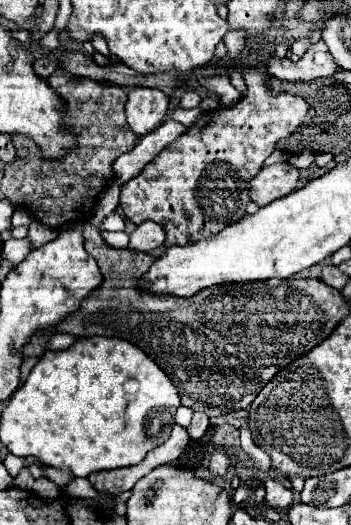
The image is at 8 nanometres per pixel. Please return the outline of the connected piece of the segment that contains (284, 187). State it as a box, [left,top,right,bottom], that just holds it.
[250,164,298,206]

